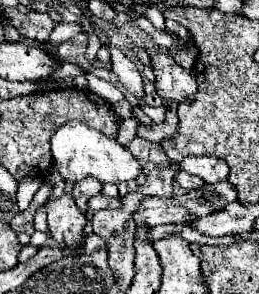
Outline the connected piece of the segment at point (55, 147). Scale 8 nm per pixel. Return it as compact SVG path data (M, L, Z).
M68 121L52 135L52 155L54 155L54 169L64 177L66 183L76 183L90 175L100 183L118 185L122 181L138 179L138 175L142 173L142 165L126 147L122 147L116 139L98 133L96 129L90 129L80 121Z

